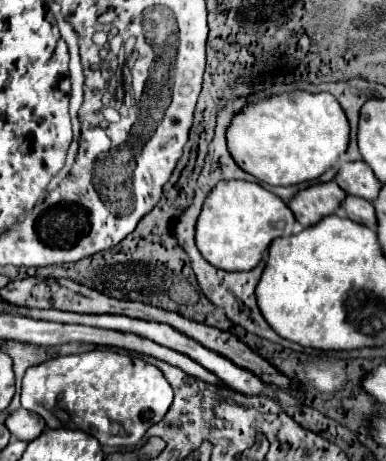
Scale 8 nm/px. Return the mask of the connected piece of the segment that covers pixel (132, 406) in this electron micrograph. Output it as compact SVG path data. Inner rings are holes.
M110 349L54 357L26 369L22 379L22 407L44 417L46 425L88 431L102 445L136 445L150 425L164 419L174 391L152 363Z

